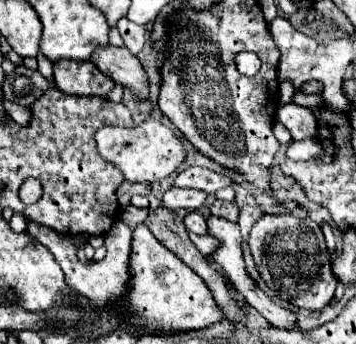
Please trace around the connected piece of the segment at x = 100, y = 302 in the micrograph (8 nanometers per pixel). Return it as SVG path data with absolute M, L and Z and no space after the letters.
M29 223L27 231L45 247L49 247L49 251L53 253L53 257L57 259L57 263L61 265L63 273L65 273L65 283L71 285L71 289L79 291L85 299L89 299L93 305L97 307L109 307L111 303L115 303L117 299L121 299L121 295L127 289L129 283L129 271L127 271L127 259L131 253L131 229L125 223L115 223L113 229L105 235L105 245L107 245L107 257L99 263L89 261L87 265L83 265L77 259L77 251L73 247L73 239L69 235L61 235L49 227L43 227L39 223Z

